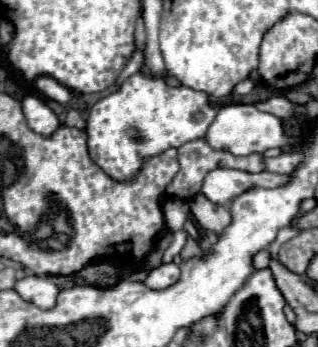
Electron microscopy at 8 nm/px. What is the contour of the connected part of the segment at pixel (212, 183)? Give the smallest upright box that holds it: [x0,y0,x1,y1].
[203,168,287,204]

